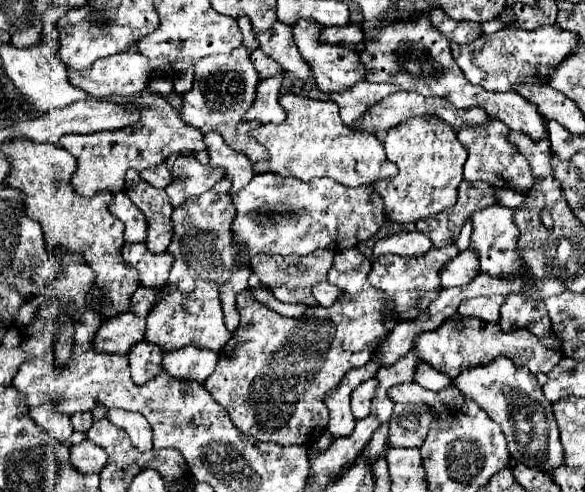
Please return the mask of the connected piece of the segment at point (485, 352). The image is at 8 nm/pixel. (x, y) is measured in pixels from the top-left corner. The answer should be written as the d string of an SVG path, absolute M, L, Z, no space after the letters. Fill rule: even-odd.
M453 314L453 318L443 322L437 330L419 334L413 342L413 350L417 352L417 356L423 362L431 364L435 370L449 374L449 376L461 374L463 370L477 366L477 364L489 364L491 360L495 360L499 356L511 358L515 364L527 368L533 374L537 374L537 372L547 374L563 358L561 352L547 350L545 346L541 346L539 338L535 338L535 334L531 334L529 330L503 332L499 328L499 324L483 322L481 318L465 318L461 314Z

